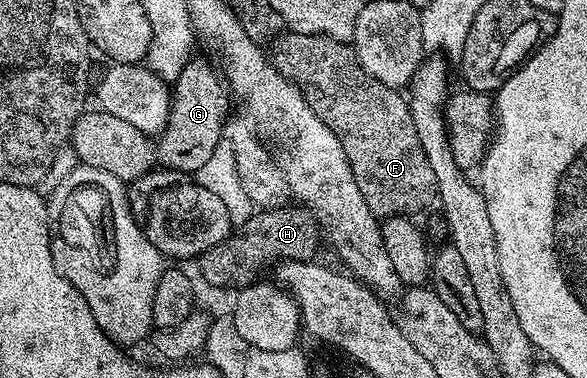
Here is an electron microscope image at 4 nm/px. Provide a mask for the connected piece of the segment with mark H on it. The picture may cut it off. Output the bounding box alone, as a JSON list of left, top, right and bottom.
[199,206,322,289]

